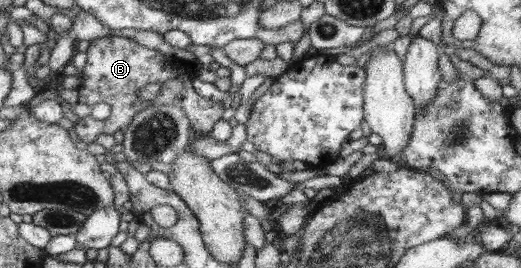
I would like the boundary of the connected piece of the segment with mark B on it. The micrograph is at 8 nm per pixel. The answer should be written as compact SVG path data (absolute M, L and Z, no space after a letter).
M108 35L90 41L86 50L87 61L81 75L82 85L77 88L78 102L80 104L100 104L106 102L110 105L111 113L106 120L97 120L93 116L80 118L74 127L74 134L78 140L96 142L100 134L113 135L132 123L139 111L149 107L150 103L144 102L138 95L146 86L161 85L159 94L154 97L153 102L168 103L182 107L186 116L190 119L192 135L204 137L210 134L215 124L222 119L224 105L208 99L194 90L192 81L196 78L196 68L192 63L180 62L164 53L156 52L156 49L141 45L139 41L130 37Z

